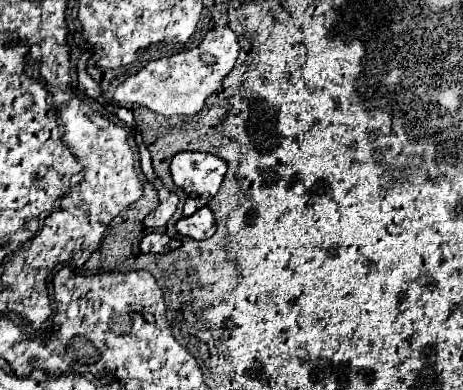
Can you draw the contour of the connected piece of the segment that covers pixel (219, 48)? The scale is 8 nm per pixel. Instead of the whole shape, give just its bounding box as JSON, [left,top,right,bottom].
[113,17,241,115]

